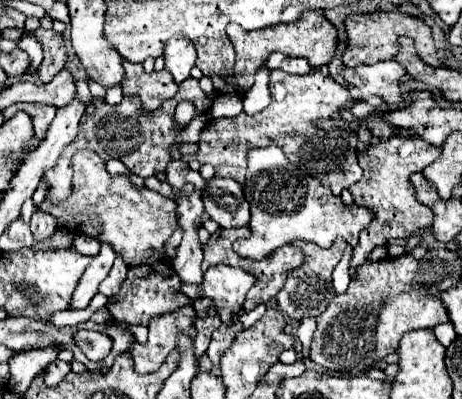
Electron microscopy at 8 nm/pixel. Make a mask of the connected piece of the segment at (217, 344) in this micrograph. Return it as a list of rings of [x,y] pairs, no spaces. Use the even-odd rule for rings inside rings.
[[[234,321],[234,327],[218,327],[214,333],[212,333],[212,341],[210,341],[210,347],[208,347],[208,357],[212,361],[212,373],[218,373],[218,361],[220,361],[220,353],[230,347],[230,341],[234,341],[234,335],[242,331],[242,323],[240,321]]]

